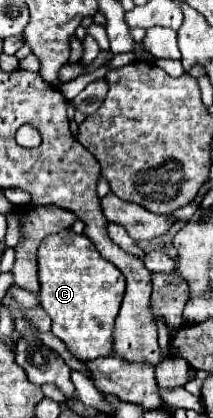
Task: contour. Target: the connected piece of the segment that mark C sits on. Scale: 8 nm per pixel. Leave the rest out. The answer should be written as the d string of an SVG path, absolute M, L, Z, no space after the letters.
M72 229L60 231L56 235L46 237L38 247L38 277L40 277L40 293L38 301L46 309L46 313L52 319L52 333L64 341L68 351L76 359L92 361L98 357L106 357L112 353L112 329L114 319L118 315L122 297L124 297L124 275L118 267L114 267L110 261L102 259L94 243L86 235L76 235Z

